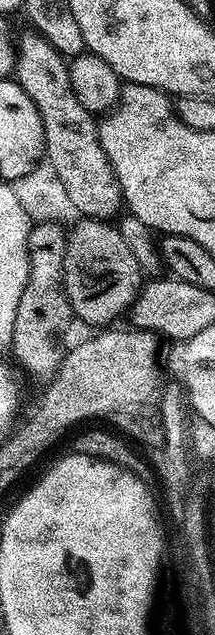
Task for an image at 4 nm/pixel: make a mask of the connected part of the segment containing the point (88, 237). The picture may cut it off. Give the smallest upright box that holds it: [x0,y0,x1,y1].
[63,217,143,329]

